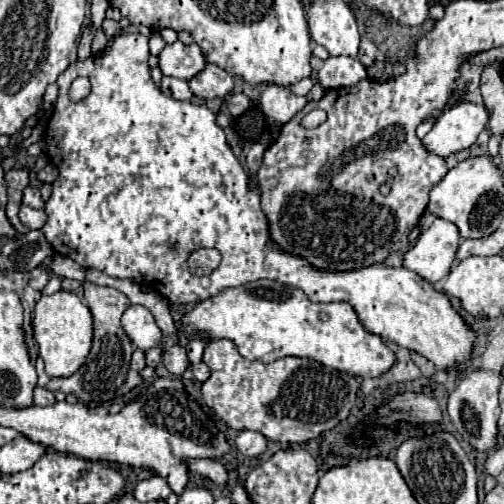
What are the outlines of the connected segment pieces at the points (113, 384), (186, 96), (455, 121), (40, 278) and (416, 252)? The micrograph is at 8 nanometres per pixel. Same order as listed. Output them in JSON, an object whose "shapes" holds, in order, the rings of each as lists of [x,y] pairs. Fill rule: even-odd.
{"shapes":[[[[84,282],[82,286],[84,286],[86,306],[90,308],[92,318],[94,318],[92,350],[76,374],[72,374],[70,378],[52,378],[46,388],[52,392],[62,390],[64,394],[74,394],[86,406],[100,406],[100,404],[122,398],[124,394],[128,394],[130,390],[140,386],[144,382],[144,378],[140,372],[134,372],[130,368],[130,358],[132,358],[134,348],[132,348],[128,334],[124,332],[124,328],[120,324],[122,312],[130,306],[128,296],[118,292],[116,288],[96,286],[92,282]]],[[[168,76],[162,78],[162,86],[160,86],[160,90],[162,90],[166,96],[172,96],[174,100],[190,100],[190,98],[194,96],[194,94],[190,92],[186,80],[168,78]]],[[[460,102],[452,108],[446,108],[434,122],[432,130],[422,138],[422,144],[428,152],[448,158],[460,150],[470,148],[478,134],[486,128],[488,110],[472,102]]],[[[38,266],[38,268],[34,268],[32,272],[30,272],[30,286],[34,288],[34,290],[42,290],[46,284],[48,284],[48,280],[50,280],[50,274],[48,274],[48,270],[44,268],[44,266]]],[[[436,218],[432,226],[420,234],[416,246],[404,254],[402,266],[416,272],[426,282],[436,284],[450,272],[456,260],[458,240],[458,228],[448,220]]]]}

